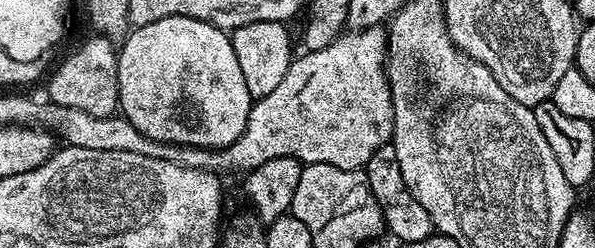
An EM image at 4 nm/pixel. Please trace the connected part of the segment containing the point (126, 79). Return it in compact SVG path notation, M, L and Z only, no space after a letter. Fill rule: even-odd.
M162 17L162 21L154 21L150 25L132 27L128 38L118 47L118 89L120 90L120 111L125 119L130 120L134 129L138 129L146 137L157 139L163 143L174 143L181 147L228 147L246 129L246 121L250 117L253 97L250 89L246 89L246 81L242 78L242 68L238 66L238 57L234 57L234 45L229 32L218 29L206 21L194 21L194 17Z

